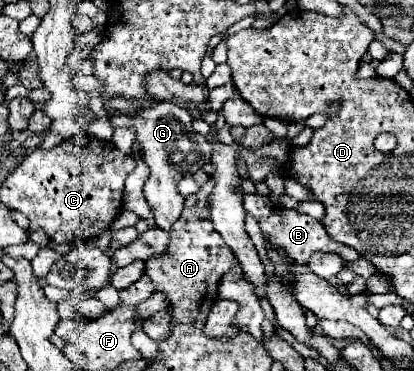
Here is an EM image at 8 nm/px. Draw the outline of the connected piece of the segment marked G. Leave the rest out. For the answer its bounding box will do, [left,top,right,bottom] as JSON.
[110,101,212,233]

